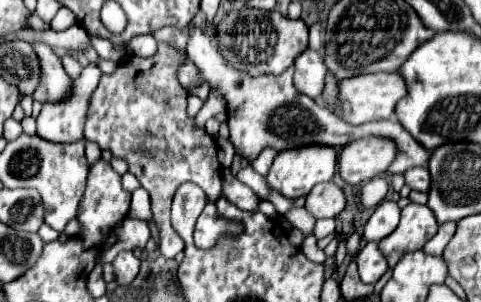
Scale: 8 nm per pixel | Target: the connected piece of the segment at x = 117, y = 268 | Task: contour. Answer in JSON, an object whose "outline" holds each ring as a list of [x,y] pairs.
{"outline":[[[122,250],[116,258],[114,258],[114,272],[116,272],[116,282],[118,284],[130,284],[138,270],[140,270],[140,258],[136,258],[130,250]]]}

